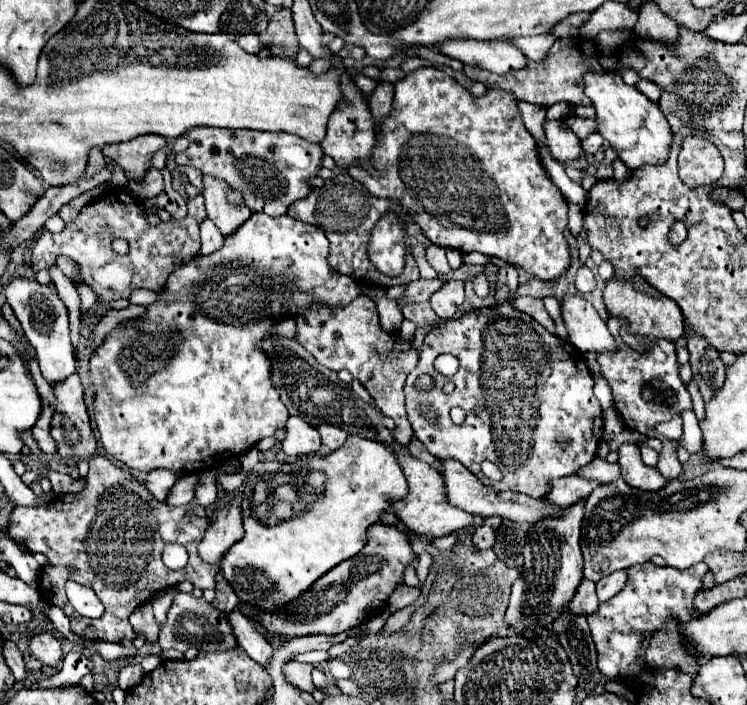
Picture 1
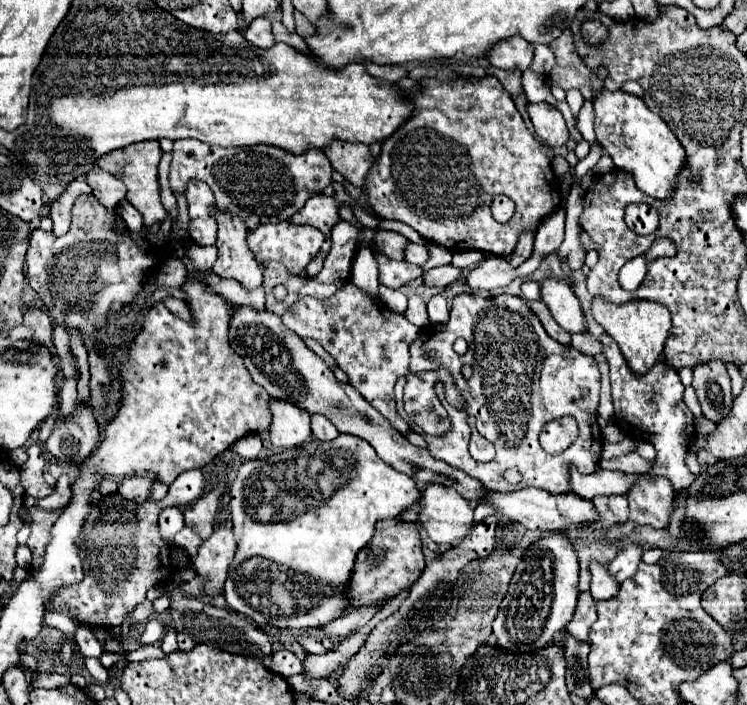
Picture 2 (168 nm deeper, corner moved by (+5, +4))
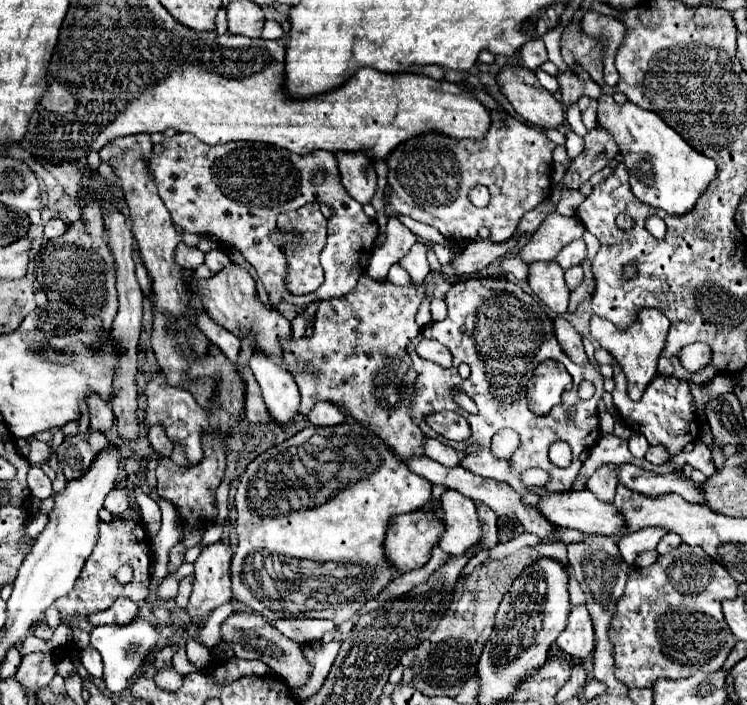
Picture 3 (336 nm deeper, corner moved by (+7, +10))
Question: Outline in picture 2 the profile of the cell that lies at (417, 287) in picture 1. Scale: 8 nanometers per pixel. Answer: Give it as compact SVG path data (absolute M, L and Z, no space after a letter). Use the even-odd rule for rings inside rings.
M447 264L447 266L439 266L439 268L425 272L423 284L431 286L431 288L445 288L445 286L451 286L459 276L461 276L461 268Z

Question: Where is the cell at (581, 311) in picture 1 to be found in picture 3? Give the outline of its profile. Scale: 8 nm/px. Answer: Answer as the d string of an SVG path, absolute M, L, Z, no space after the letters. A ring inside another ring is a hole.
M531 262L527 284L533 290L533 294L547 304L553 312L565 314L569 304L569 288L563 280L563 270L559 264L553 262Z

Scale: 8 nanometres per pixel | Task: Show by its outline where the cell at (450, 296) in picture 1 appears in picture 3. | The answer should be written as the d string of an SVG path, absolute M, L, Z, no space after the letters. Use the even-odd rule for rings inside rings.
M439 298L431 300L431 316L433 316L433 322L441 322L441 320L447 318L447 304L445 304L445 300L439 300Z

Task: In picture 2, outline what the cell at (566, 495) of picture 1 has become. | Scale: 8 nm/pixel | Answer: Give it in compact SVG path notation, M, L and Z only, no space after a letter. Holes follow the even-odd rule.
M573 470L569 474L569 488L579 498L591 500L601 494L625 494L625 490L633 486L633 478L637 478L637 474L621 474L613 470L597 470L593 474L581 474Z

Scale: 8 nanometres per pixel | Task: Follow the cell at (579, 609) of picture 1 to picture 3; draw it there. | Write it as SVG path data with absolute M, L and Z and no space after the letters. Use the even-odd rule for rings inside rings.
M577 606L569 614L567 628L557 638L557 648L561 654L573 660L591 660L595 650L593 622L585 606Z

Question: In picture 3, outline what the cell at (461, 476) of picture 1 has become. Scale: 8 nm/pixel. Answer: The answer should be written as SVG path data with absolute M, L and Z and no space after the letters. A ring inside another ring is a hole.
M581 490L581 492L559 492L559 494L545 494L541 496L541 502L537 506L543 516L547 516L547 520L555 522L555 526L561 528L573 528L579 532L587 532L587 534L605 534L605 536L615 536L619 532L623 532L623 524L625 518L623 514L611 504L611 502L603 502L599 500L593 492L589 490Z

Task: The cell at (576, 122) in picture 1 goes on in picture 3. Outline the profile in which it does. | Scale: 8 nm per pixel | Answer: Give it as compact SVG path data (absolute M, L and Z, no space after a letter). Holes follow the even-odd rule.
M581 96L577 104L583 114L583 124L587 126L587 130L593 130L597 126L597 100L593 100L589 96Z

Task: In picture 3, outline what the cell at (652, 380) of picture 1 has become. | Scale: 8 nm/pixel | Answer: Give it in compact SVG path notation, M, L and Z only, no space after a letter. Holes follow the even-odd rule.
M615 364L615 390L613 394L613 404L619 412L619 416L625 420L625 424L633 430L639 432L647 438L649 444L663 444L667 448L681 448L687 442L694 442L699 437L699 422L697 414L693 408L693 396L689 390L689 384L683 380L667 380L663 376L657 376L645 390L643 398L639 402L631 402L627 396L627 380L623 370Z

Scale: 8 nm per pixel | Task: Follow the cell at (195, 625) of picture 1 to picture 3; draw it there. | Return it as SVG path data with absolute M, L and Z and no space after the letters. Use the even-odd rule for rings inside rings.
M231 614L221 626L221 634L223 634L223 640L231 642L231 646L235 648L237 658L245 658L245 660L255 658L255 660L265 662L279 678L285 680L285 684L289 688L297 688L297 686L307 684L309 674L311 674L311 664L307 662L307 658L303 654L303 646L299 642L293 642L293 640L285 638L263 616L257 616L257 614Z

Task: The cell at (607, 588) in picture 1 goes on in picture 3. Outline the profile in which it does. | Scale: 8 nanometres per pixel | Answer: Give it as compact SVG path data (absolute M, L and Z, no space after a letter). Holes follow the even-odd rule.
M649 526L649 528L641 528L633 534L627 534L619 540L619 550L621 556L627 564L635 564L637 556L645 550L655 550L655 546L659 544L659 540L667 534L665 528L659 526Z

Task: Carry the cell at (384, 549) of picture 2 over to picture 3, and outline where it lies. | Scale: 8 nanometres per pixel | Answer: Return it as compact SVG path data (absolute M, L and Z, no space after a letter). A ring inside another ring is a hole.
M409 512L409 514L401 514L395 516L389 524L389 532L385 538L385 552L391 560L391 564L403 574L415 568L423 568L431 556L431 548L439 542L443 534L443 520L439 516L435 516L433 512Z

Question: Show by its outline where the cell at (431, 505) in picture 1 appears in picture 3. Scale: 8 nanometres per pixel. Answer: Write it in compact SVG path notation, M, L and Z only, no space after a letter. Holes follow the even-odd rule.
M447 490L441 496L441 510L445 532L439 540L439 548L451 556L463 556L477 544L481 544L481 522L471 498Z

